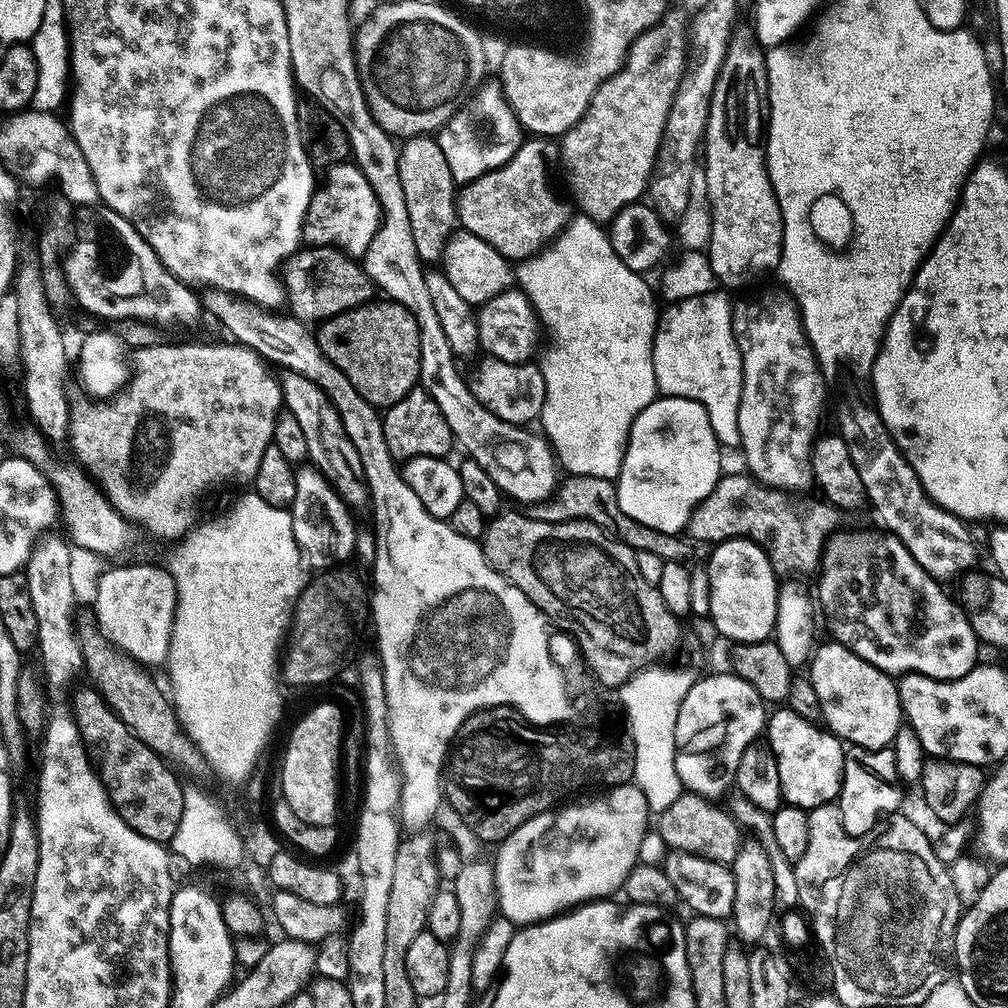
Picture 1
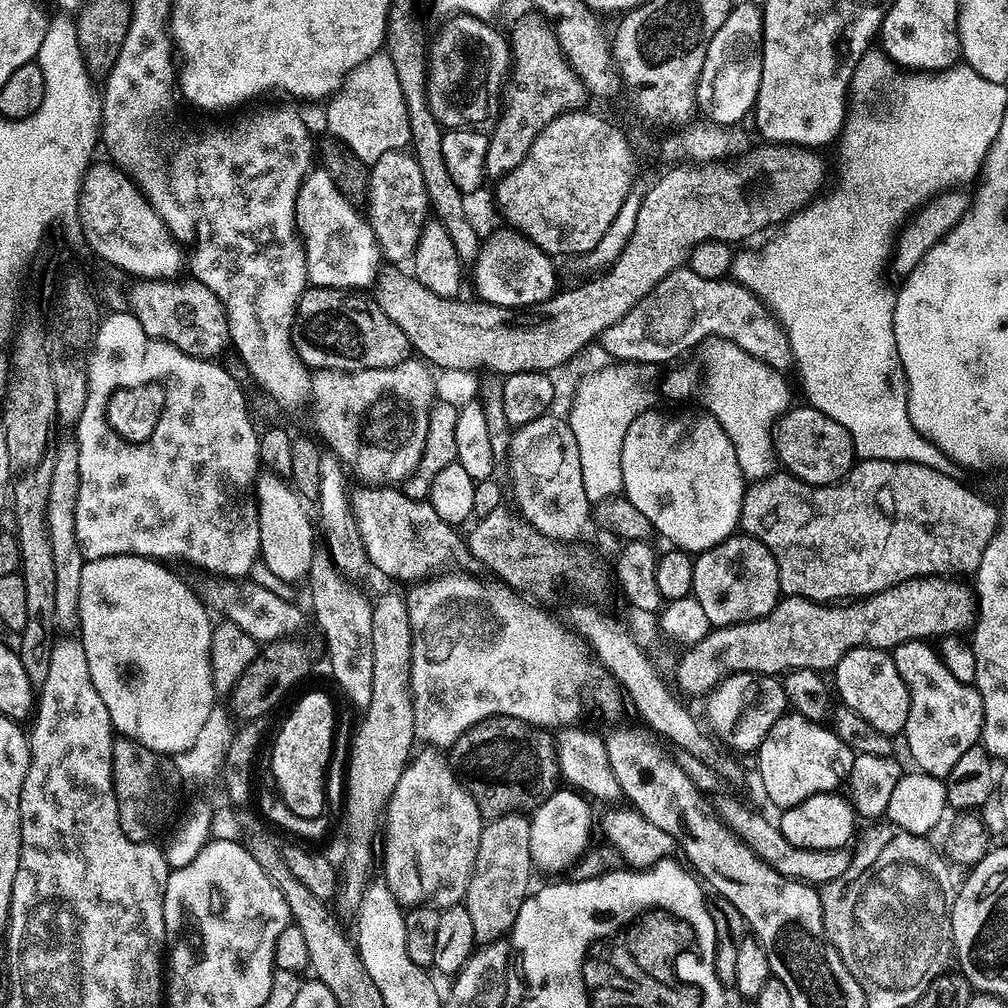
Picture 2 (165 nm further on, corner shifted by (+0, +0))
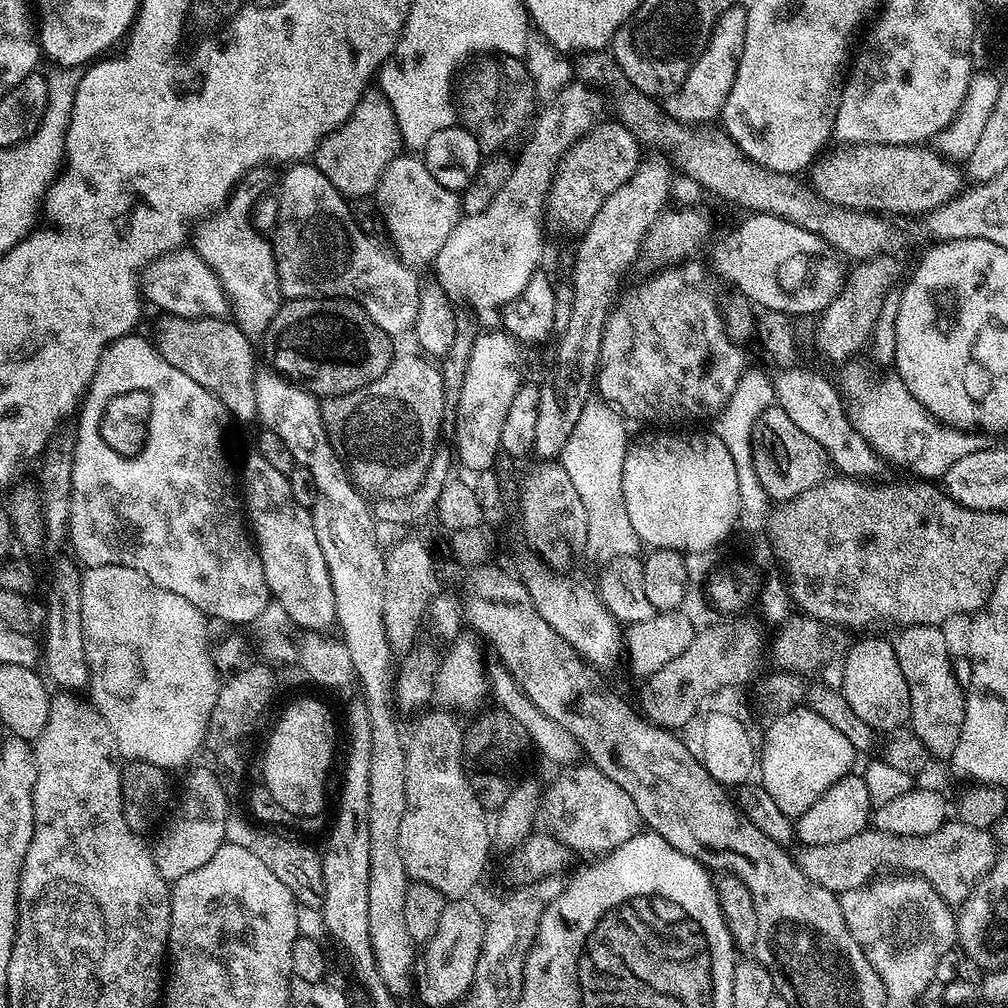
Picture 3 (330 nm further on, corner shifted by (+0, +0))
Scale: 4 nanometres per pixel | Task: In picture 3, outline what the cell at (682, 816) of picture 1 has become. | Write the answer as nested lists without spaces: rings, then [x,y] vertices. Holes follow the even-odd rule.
[[[958,818],[937,824],[934,831],[925,836],[895,836],[865,830],[843,842],[830,842],[830,846],[801,847],[798,863],[818,886],[837,894],[868,886],[885,874],[907,874],[930,882],[948,904],[963,906],[976,885],[996,865],[998,847],[992,835],[989,829],[966,826]]]

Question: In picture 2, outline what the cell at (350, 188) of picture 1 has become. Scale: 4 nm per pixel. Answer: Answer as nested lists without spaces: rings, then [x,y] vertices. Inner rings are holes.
[[[404,150],[394,151],[383,154],[382,157],[378,158],[376,163],[371,165],[370,175],[368,177],[368,195],[366,197],[366,209],[367,208],[368,212],[366,211],[366,219],[368,221],[369,227],[372,229],[373,236],[380,247],[381,257],[383,257],[383,259],[392,266],[399,265],[401,263],[399,260],[407,261],[409,257],[411,257],[412,251],[416,248],[416,243],[420,237],[420,231],[426,223],[426,217],[424,217],[424,212],[426,216],[426,197],[424,194],[424,183],[422,182],[422,170],[418,166],[418,162],[416,161],[415,156]]]

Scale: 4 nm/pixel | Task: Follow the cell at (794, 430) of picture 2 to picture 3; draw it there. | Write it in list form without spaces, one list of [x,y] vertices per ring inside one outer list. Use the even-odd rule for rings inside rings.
[[[778,406],[768,408],[760,417],[752,431],[752,457],[754,470],[758,474],[758,482],[762,482],[762,490],[774,502],[793,500],[798,494],[810,490],[825,479],[829,471],[830,461],[827,454],[810,438],[810,434],[798,430],[786,410]]]

